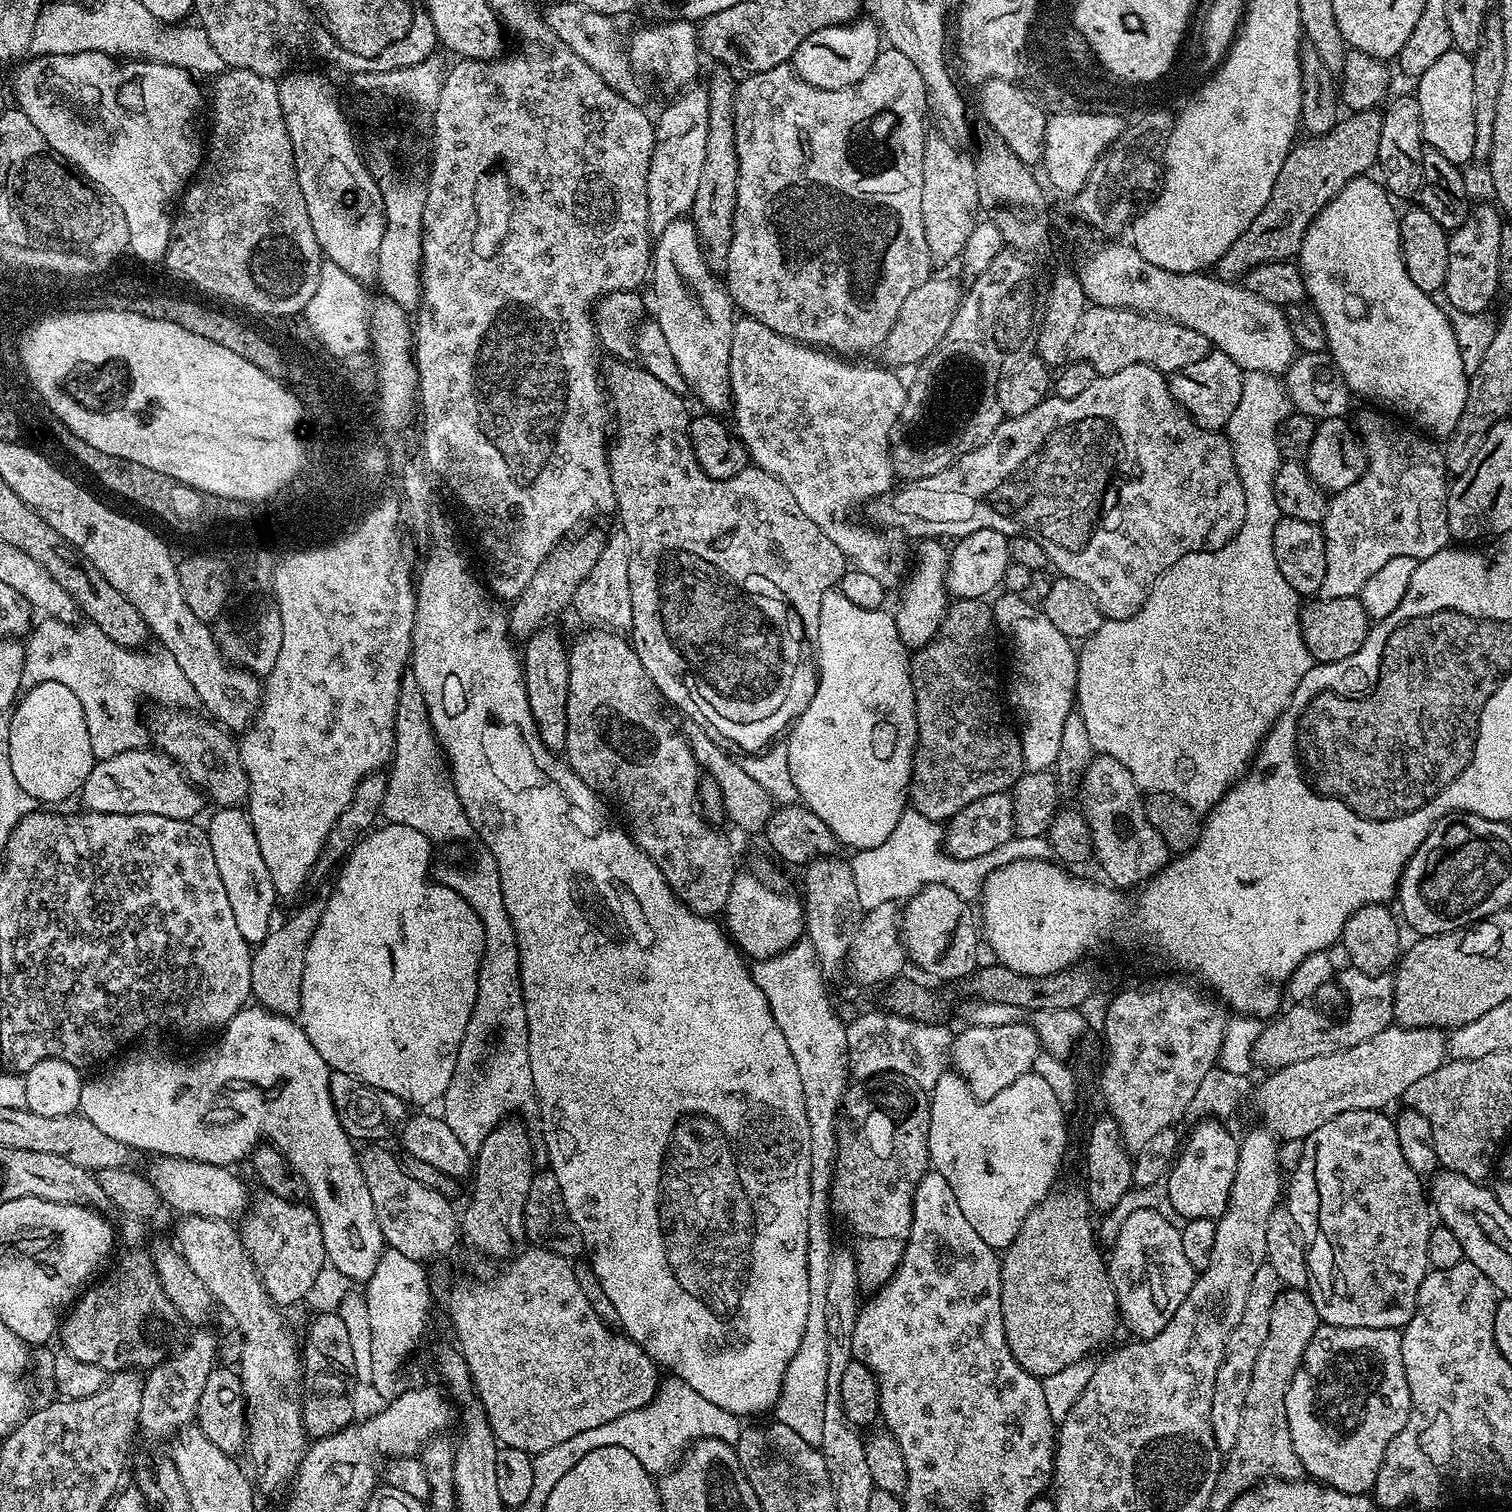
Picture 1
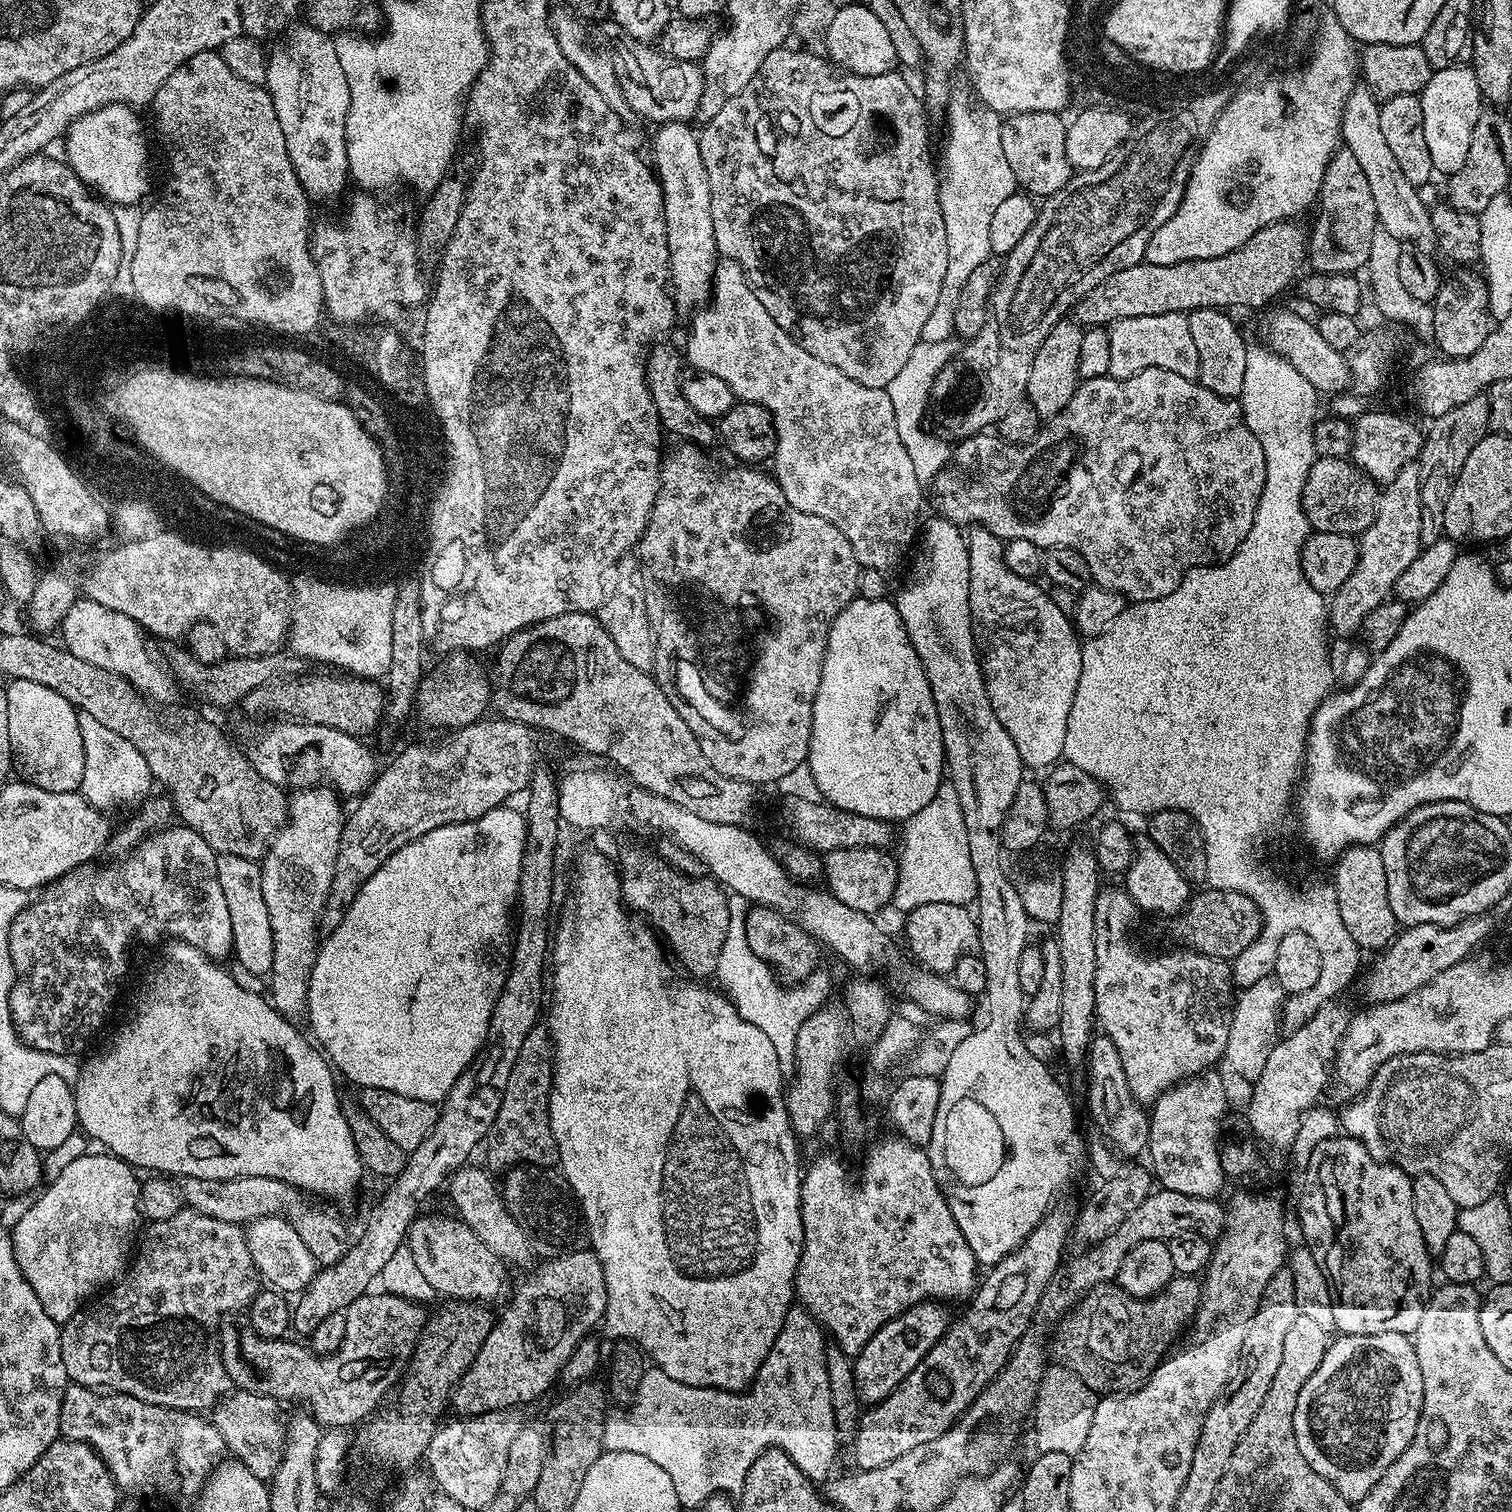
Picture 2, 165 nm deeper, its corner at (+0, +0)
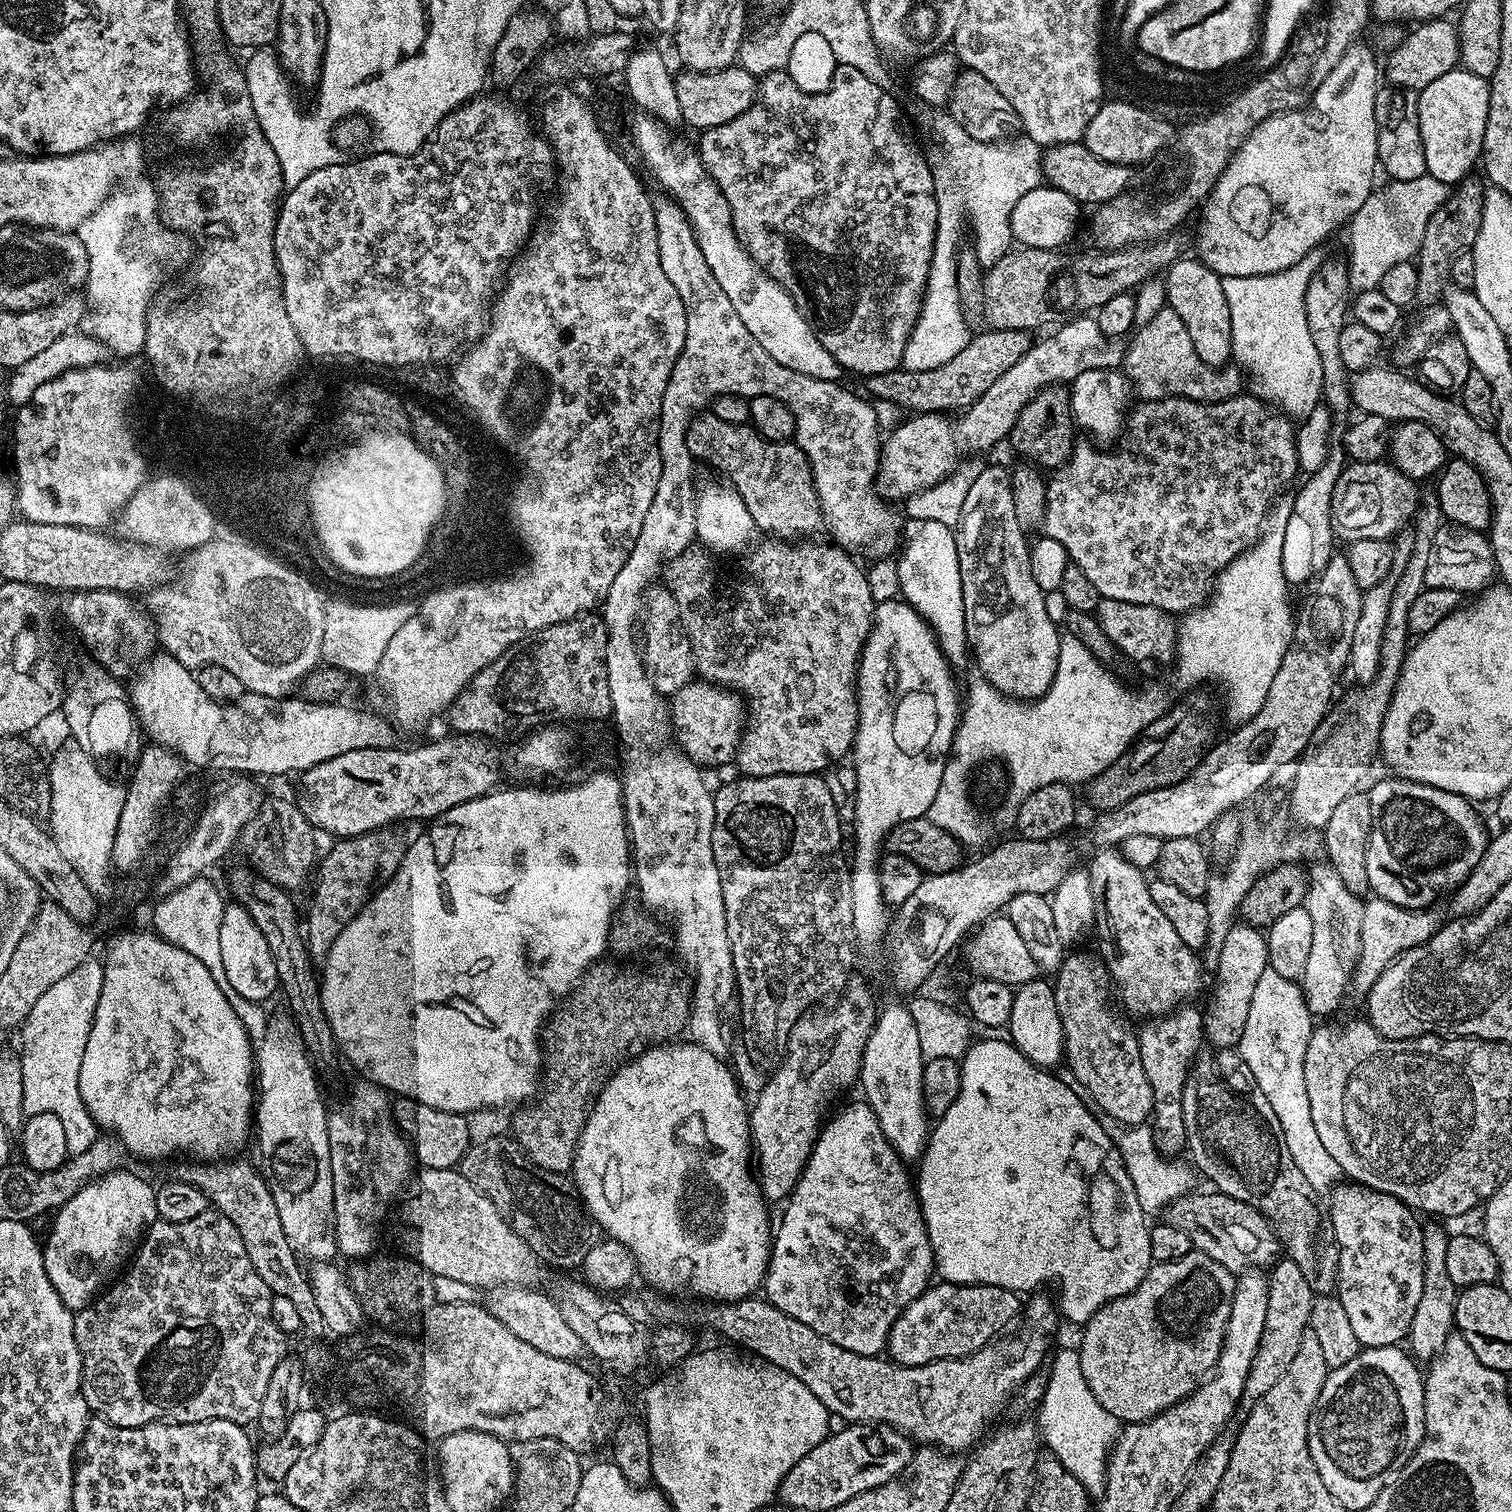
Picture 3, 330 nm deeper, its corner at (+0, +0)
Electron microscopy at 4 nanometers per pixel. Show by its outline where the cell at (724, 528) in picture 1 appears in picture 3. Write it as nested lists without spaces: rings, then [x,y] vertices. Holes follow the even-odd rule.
[[[775,538],[765,539],[765,544],[757,543],[752,552],[752,576],[745,580],[736,580],[728,584],[716,596],[716,572],[704,560],[696,560],[692,564],[691,551],[684,552],[668,561],[662,572],[663,587],[670,590],[674,602],[680,611],[680,624],[688,637],[688,645],[692,647],[692,662],[694,672],[701,681],[720,685],[723,688],[735,690],[748,699],[748,721],[738,747],[736,764],[745,775],[754,777],[772,777],[778,774],[810,773],[817,775],[834,762],[847,757],[852,751],[856,735],[856,672],[860,669],[860,651],[868,641],[872,629],[872,616],[876,612],[876,599],[870,594],[868,573],[863,567],[855,564],[853,557],[845,549],[835,543],[812,544],[816,542],[781,542]]]

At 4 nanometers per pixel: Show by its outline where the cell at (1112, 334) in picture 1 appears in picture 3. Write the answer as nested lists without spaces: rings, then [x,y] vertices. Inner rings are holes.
[[[1167,306],[1158,309],[1150,322],[1131,333],[1122,371],[1141,401],[1177,396],[1213,404],[1239,396],[1246,388],[1246,376],[1239,367],[1215,368],[1198,358],[1194,342],[1190,342],[1190,334],[1186,331],[1186,322],[1182,322],[1182,318]]]

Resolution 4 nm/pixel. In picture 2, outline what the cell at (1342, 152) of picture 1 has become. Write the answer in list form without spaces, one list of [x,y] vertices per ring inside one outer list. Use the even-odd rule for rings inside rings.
[[[1295,219],[1280,220],[1277,224],[1268,224],[1251,233],[1244,243],[1237,248],[1229,248],[1218,258],[1209,260],[1187,260],[1170,266],[1158,266],[1141,262],[1134,266],[1126,266],[1126,270],[1118,270],[1118,274],[1110,274],[1094,290],[1090,290],[1074,305],[1074,316],[1084,326],[1107,326],[1122,318],[1142,318],[1146,314],[1166,314],[1167,312],[1183,312],[1185,314],[1199,308],[1260,308],[1267,300],[1280,296],[1288,288],[1292,279],[1297,279],[1296,271],[1300,263],[1305,263],[1308,254],[1309,233]]]

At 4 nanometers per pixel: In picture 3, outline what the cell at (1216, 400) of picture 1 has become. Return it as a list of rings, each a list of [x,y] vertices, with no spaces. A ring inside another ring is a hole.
[[[1181,258],[1173,262],[1166,270],[1164,295],[1167,307],[1174,310],[1186,322],[1186,331],[1190,334],[1190,342],[1194,342],[1194,351],[1198,358],[1215,368],[1225,367],[1232,360],[1232,334],[1230,332],[1230,306],[1226,306],[1226,290],[1222,290],[1222,278],[1214,270],[1210,270],[1199,258]]]

